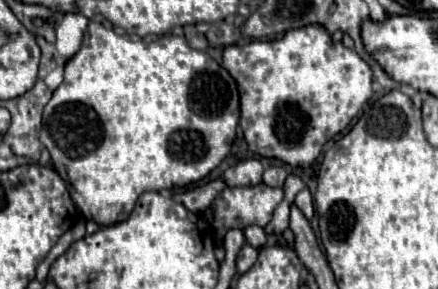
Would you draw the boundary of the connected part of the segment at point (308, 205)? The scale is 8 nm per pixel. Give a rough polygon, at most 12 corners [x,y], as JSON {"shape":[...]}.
{"shape":[[308,187],[296,195],[294,203],[308,219],[314,215]]}

